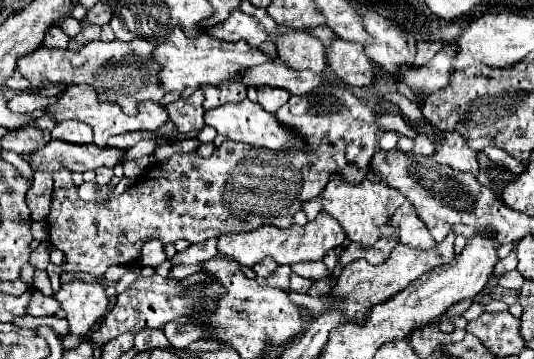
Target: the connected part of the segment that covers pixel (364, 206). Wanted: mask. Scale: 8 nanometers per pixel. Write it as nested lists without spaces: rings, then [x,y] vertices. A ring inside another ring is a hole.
[[[332,173],[328,185],[324,187],[324,191],[314,197],[314,199],[308,199],[302,203],[302,211],[308,215],[308,219],[312,221],[320,211],[326,211],[330,213],[334,219],[340,221],[340,225],[344,227],[346,231],[346,237],[350,241],[356,241],[360,243],[362,247],[372,247],[378,239],[380,239],[380,231],[378,227],[384,225],[388,221],[388,217],[406,201],[406,197],[388,187],[386,183],[374,183],[370,179],[364,179],[364,183],[344,183],[340,179],[340,175]]]

